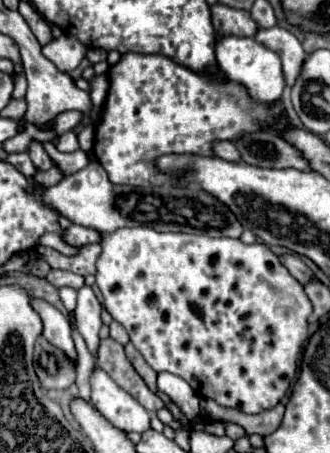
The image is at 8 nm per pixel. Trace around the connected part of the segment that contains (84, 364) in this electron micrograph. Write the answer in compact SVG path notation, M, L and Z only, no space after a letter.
M73 327L73 341L75 341L75 349L79 353L79 359L77 359L77 387L79 387L79 395L89 401L89 377L93 373L93 367L95 367L95 359L89 355L89 349L83 341L83 337L77 333L77 329Z

